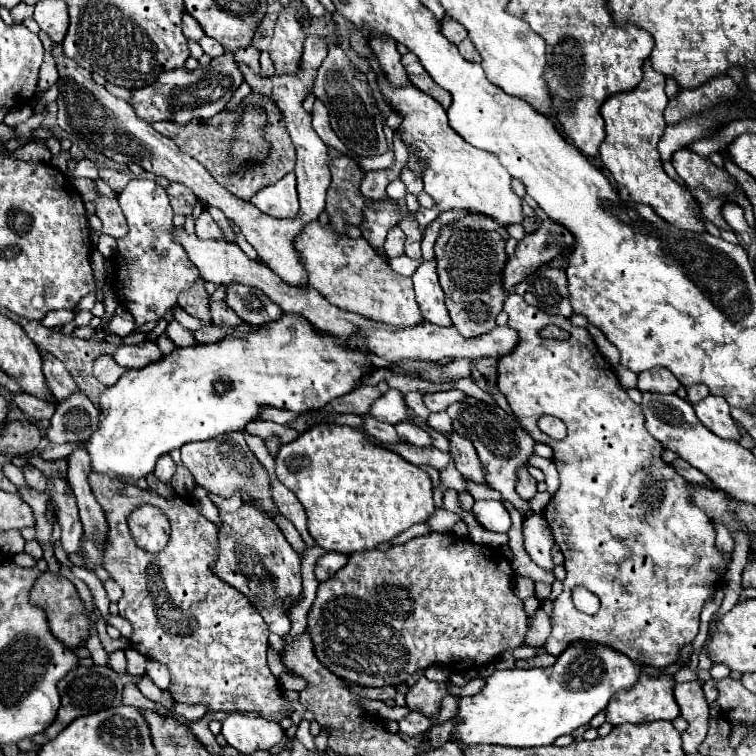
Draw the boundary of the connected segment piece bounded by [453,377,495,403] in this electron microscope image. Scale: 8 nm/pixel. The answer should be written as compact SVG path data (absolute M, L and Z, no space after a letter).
M471 377L453 381L453 387L455 387L455 389L461 389L465 395L473 395L473 397L479 397L481 401L491 401L491 403L495 403L495 401L493 401L485 391L481 391L481 389L477 387L477 383L475 383Z

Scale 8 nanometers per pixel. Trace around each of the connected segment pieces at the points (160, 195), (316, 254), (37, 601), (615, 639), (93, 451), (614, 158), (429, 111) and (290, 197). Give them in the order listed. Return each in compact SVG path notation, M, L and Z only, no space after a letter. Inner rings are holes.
M131 179L127 187L117 195L125 213L129 233L117 239L115 279L113 289L121 305L131 311L135 325L159 321L169 307L177 303L177 295L199 277L199 271L189 261L187 251L175 239L173 233L173 209L169 205L167 191L153 179Z
M313 221L303 227L295 245L309 273L309 285L339 309L353 311L393 327L415 327L425 321L421 307L415 301L411 277L395 273L389 263L385 263L371 245L367 245L365 239L349 239L347 235L337 237L335 231L321 227L319 221Z
M45 571L43 575L37 577L35 585L31 587L31 603L41 607L47 615L47 623L49 623L49 629L51 633L69 649L75 649L77 645L81 645L87 635L89 635L89 617L87 617L87 611L77 595L77 589L75 585L61 577L61 575L53 575L51 571Z
M511 293L505 301L505 311L509 315L509 327L515 327L515 331L519 333L519 345L513 349L513 353L505 355L499 359L499 379L497 379L497 387L501 389L501 393L507 397L507 403L513 411L513 415L519 419L519 423L523 425L523 429L527 429L527 433L537 441L537 443L545 443L553 449L553 461L557 465L557 471L559 471L559 477L561 477L561 487L559 491L553 495L553 499L549 501L549 505L543 509L543 515L553 531L553 537L555 537L555 543L561 547L563 555L565 555L565 569L567 569L567 577L563 581L565 589L563 593L555 599L555 607L553 607L553 613L551 613L551 635L547 637L545 641L545 651L549 655L555 655L559 657L569 643L573 641L593 641L593 643L601 643L601 645L609 645L613 649L617 649L619 653L625 653L633 663L639 663L639 665L653 665L653 667L669 667L673 665L677 659L679 659L679 653L683 649L683 645L687 645L689 641L695 639L695 635L699 633L699 615L705 607L705 603L713 597L713 593L719 589L717 583L721 583L727 567L731 565L731 555L723 553L721 549L717 549L715 545L715 529L713 529L713 523L709 519L709 515L697 507L693 503L693 495L691 495L691 485L687 483L687 479L683 479L675 469L673 465L665 463L661 453L665 451L665 447L655 441L655 437L651 437L651 433L645 429L645 421L643 421L643 413L639 409L637 403L633 403L629 399L629 395L625 393L625 389L621 387L613 367L605 361L605 357L599 353L590 333L586 328L573 327L569 319L565 317L551 317L547 313L543 313L541 309L529 305L523 297L519 297L517 293ZM547 325L557 325L565 331L571 333L569 339L561 341L561 339L541 339L537 335L537 329L545 329ZM541 415L553 415L553 417L559 417L565 427L567 427L567 437L559 443L555 443L555 439L551 439L549 435L545 435L539 427L537 427L537 421ZM575 585L581 585L581 587L587 587L589 591L593 591L599 601L601 601L601 609L595 613L595 615L587 615L587 613L581 613L579 609L575 609L573 601L571 601L571 589Z
M285 313L283 319L267 325L259 333L237 333L211 345L181 347L139 371L125 371L119 381L107 387L99 397L99 429L87 441L91 469L107 475L111 481L135 485L137 479L147 477L155 469L161 455L189 441L207 441L223 433L241 431L249 421L257 419L263 405L291 409L295 413L321 409L331 399L355 389L361 377L371 369L369 359L359 347L359 339L339 341L327 333L319 335L303 317Z
M647 59L643 65L643 81L625 93L615 93L605 99L601 105L601 117L605 119L605 141L601 143L601 161L611 171L617 181L617 191L623 201L637 201L647 203L653 207L657 215L681 229L691 231L705 231L703 223L695 217L697 201L695 197L681 189L665 171L657 153L657 141L663 135L665 119L663 109L667 105L665 95L665 75L651 67Z
M351 35L351 47L363 57L367 57L367 55L371 57L371 67L379 75L379 87L381 87L387 103L403 117L403 123L399 127L401 139L411 149L415 149L415 153L419 153L419 159L423 161L425 191L433 197L435 205L431 209L417 211L419 231L425 233L427 225L431 221L435 221L443 211L449 211L449 209L471 209L477 213L485 213L505 227L515 225L515 223L521 225L525 219L523 199L517 197L515 191L511 189L513 177L503 169L499 159L495 159L497 155L477 149L477 147L471 147L459 133L455 133L449 127L447 113L441 107L441 103L437 103L433 97L425 95L417 87L409 85L403 89L391 89L391 85L387 85L387 81L383 81L383 75L379 73L379 65L375 61L371 49L365 47L363 37Z
M287 173L277 183L267 185L263 191L255 193L251 197L251 203L273 217L295 217L295 213L299 211L295 173Z

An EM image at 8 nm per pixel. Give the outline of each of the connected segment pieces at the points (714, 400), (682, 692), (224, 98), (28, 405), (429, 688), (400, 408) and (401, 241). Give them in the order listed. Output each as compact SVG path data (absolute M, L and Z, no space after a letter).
M709 395L705 399L701 399L699 403L693 405L699 421L711 429L715 435L723 437L723 439L739 439L739 431L737 425L729 413L729 405L727 401L723 401L723 397L719 395Z
M699 681L691 683L677 683L675 685L675 699L681 709L681 717L689 721L689 729L681 733L683 751L697 753L699 743L707 735L707 721L709 721L709 705L703 697L703 689Z
M223 53L221 57L213 59L209 65L199 65L195 71L187 69L173 69L163 73L155 85L133 89L133 101L137 115L145 119L147 123L155 121L175 121L179 125L185 125L193 117L209 119L217 115L223 107L227 107L233 91L243 83L243 73L235 61L233 53Z
M13 393L11 401L31 419L31 421L39 421L39 419L51 419L51 413L55 411L55 405L47 405L47 401L39 401L37 397L31 397L27 393Z
M421 677L407 693L407 707L411 707L413 711L419 711L427 717L433 717L441 711L441 701L449 695L449 685L451 681L445 683L437 683L437 681L429 681L427 677Z
M389 389L383 397L379 397L375 401L375 405L371 405L371 415L379 417L379 421L387 421L391 425L397 425L401 421L415 423L415 419L407 413L407 405L405 405L403 393L399 389Z
M395 225L389 235L387 235L387 241L385 241L385 253L389 259L393 257L399 257L403 255L403 245L405 245L405 233L399 229L399 225Z

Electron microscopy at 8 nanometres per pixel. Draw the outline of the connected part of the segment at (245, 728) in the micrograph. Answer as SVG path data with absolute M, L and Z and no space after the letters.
M229 713L221 729L227 743L241 753L253 753L255 749L271 749L277 745L285 731L279 723L263 721L261 717L249 717L243 713Z

